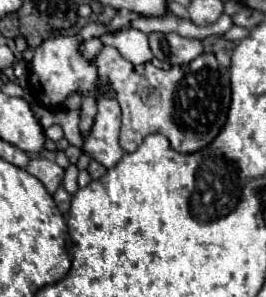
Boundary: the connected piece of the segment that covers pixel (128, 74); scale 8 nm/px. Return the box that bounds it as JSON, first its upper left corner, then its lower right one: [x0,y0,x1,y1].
[79,47,231,153]

